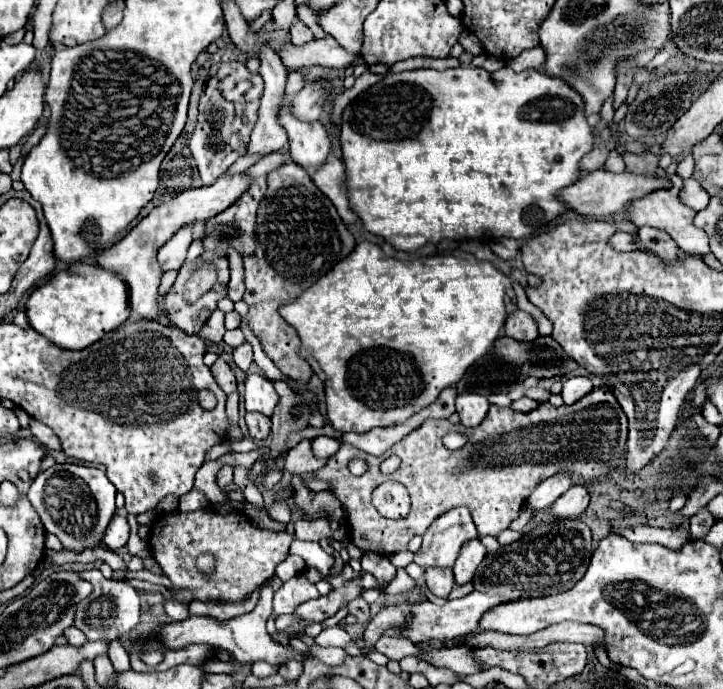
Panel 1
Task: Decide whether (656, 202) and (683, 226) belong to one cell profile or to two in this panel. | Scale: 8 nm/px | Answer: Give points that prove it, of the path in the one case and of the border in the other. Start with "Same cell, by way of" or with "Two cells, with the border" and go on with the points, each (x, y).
Same cell, by way of (669, 217)

